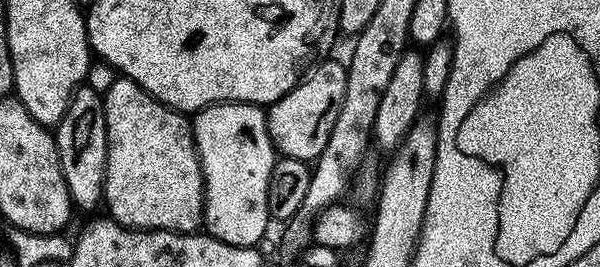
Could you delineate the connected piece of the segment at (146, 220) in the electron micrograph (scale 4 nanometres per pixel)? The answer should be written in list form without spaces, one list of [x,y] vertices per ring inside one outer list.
[[[123,76],[103,96],[108,159],[102,202],[108,205],[107,213],[135,230],[199,231],[204,220],[204,177],[191,121]]]

